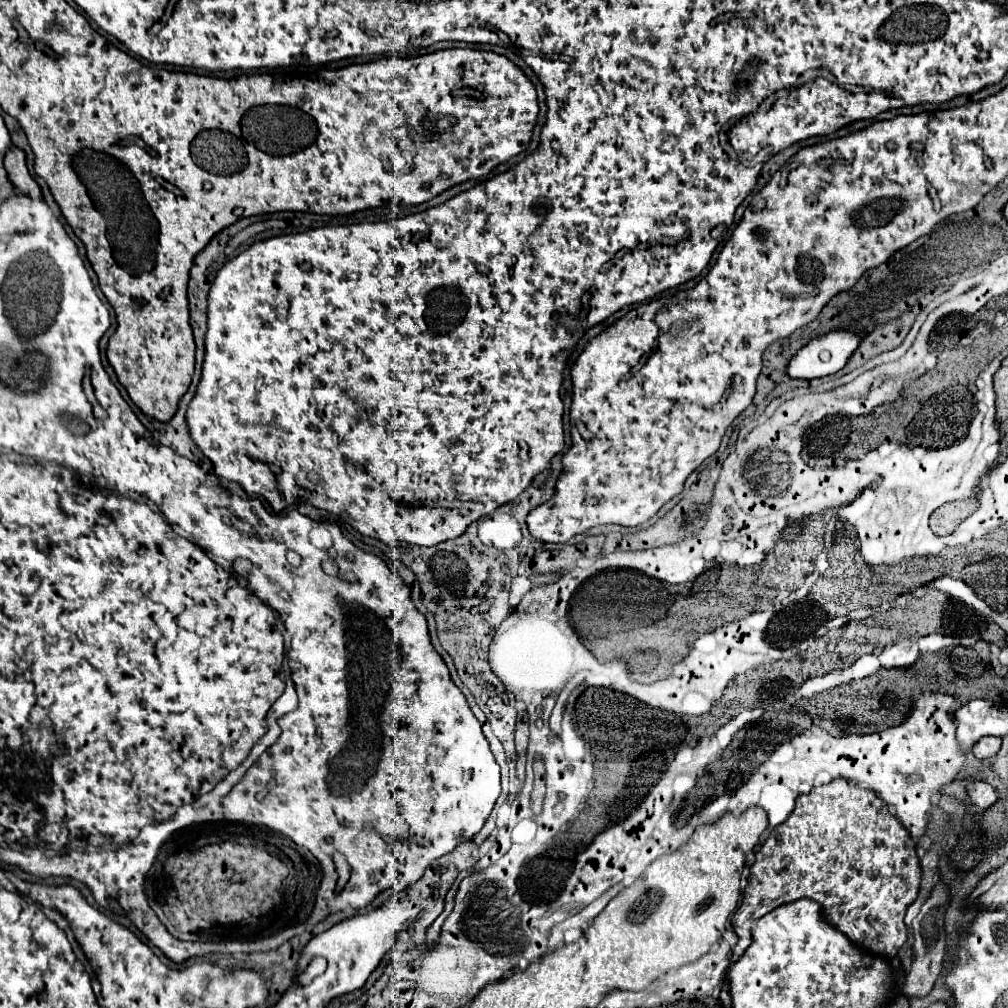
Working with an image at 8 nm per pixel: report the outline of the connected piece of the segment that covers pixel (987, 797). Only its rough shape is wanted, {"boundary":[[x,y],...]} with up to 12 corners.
{"boundary":[[983,781],[967,785],[973,809],[983,811],[995,803],[997,791]]}

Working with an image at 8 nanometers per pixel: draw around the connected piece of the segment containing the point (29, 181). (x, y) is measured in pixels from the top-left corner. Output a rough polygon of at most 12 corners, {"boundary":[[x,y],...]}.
{"boundary":[[11,147],[5,169],[17,193],[43,199],[27,171],[25,153]]}

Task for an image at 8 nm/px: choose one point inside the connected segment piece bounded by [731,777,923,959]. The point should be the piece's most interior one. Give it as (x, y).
(840, 846)

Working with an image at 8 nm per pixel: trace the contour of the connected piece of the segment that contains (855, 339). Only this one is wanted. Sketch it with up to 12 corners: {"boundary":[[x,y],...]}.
{"boundary":[[831,331],[787,365],[793,379],[817,379],[845,367],[859,335]]}

